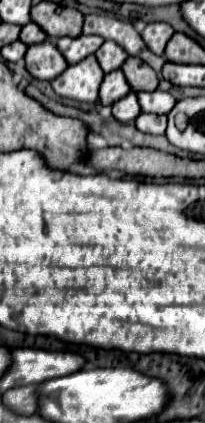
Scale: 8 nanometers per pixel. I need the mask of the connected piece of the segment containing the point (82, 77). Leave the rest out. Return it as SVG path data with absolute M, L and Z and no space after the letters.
M94 55L84 61L70 65L62 75L52 81L52 89L60 97L68 97L74 101L94 103L98 99L98 89L104 79L104 71L100 69Z

